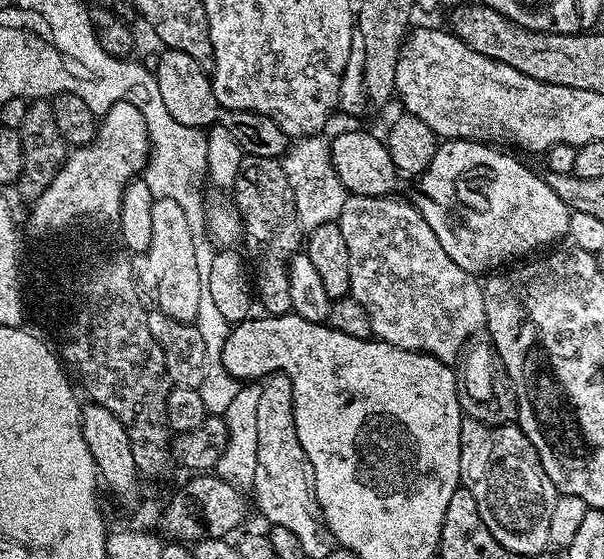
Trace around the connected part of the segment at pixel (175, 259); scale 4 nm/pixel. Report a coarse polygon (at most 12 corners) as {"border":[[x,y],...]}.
{"border":[[151,208],[147,251],[156,309],[196,320],[199,263],[187,212]]}

